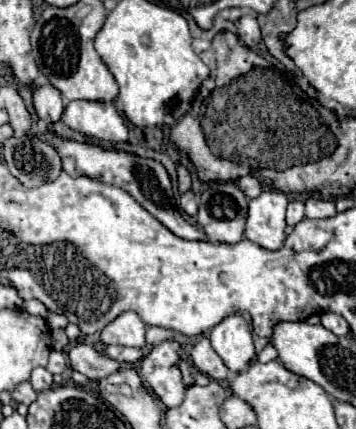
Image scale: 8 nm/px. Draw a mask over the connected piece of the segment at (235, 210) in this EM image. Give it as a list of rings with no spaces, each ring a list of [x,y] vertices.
[[[215,182],[201,194],[197,224],[211,242],[237,244],[243,238],[247,204],[247,196],[235,182]]]

